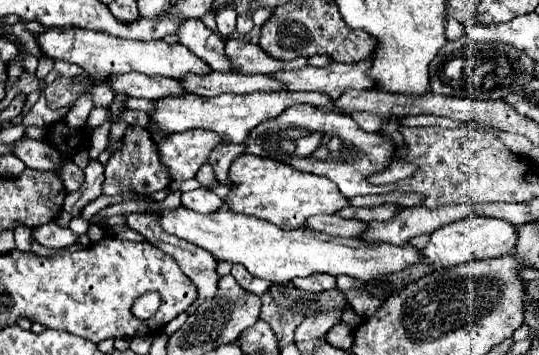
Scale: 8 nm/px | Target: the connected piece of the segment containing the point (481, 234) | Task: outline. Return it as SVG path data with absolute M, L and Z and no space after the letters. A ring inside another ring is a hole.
M466 216L454 224L446 224L438 228L438 232L432 232L432 238L428 246L422 250L422 254L434 264L442 268L450 268L450 266L458 266L470 260L506 256L514 250L516 240L518 240L516 228L506 220L490 218L490 216Z

